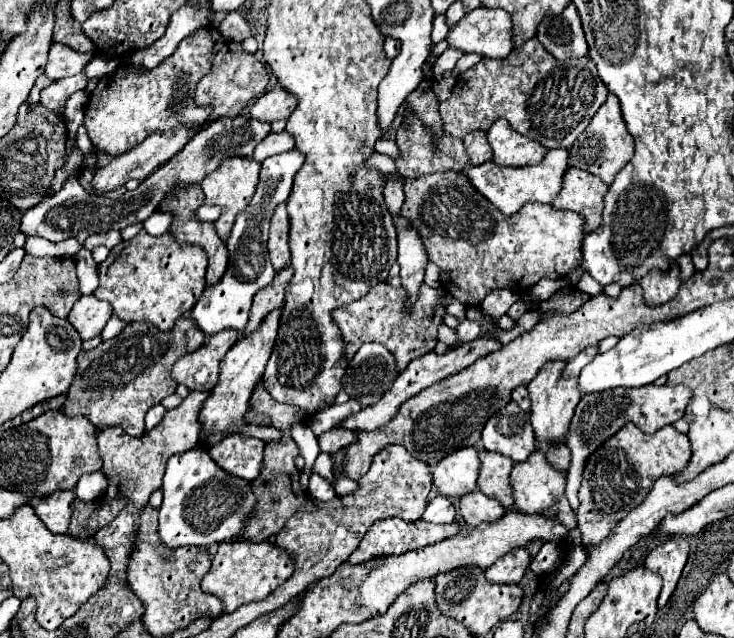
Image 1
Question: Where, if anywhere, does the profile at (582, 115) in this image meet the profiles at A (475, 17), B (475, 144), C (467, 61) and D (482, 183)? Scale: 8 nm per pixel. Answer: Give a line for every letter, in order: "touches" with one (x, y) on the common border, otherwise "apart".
A: touches (498, 58)
B: touches (473, 131)
C: touches (469, 67)
D: touches (558, 147)

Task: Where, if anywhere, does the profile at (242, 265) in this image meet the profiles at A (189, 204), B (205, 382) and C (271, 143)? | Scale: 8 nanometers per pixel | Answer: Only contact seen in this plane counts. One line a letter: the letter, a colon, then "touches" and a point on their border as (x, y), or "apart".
A: touches (225, 267)
B: touches (224, 330)
C: touches (277, 153)

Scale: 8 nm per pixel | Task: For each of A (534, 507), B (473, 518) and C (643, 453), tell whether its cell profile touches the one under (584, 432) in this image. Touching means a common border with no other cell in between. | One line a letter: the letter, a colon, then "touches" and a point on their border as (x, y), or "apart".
A: touches (565, 493)
B: apart
C: touches (604, 442)

